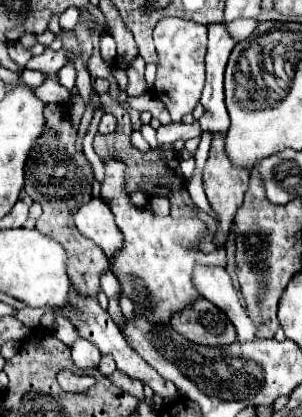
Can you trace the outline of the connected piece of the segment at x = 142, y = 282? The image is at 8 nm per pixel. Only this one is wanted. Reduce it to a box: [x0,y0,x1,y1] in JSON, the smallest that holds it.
[101,159,225,325]

